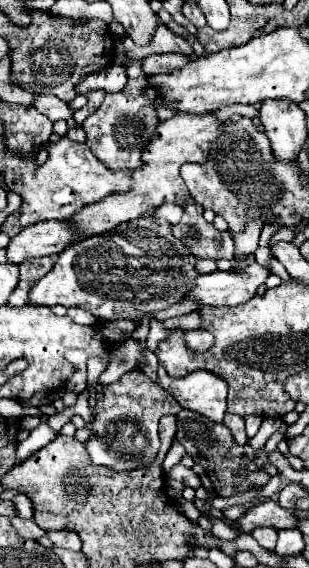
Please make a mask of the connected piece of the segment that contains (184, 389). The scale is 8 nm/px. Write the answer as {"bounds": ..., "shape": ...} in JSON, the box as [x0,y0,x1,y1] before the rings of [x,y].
{"bounds":[158,364,226,422],"shape":[[[159,364],[158,384],[170,392],[182,408],[194,410],[214,422],[222,422],[226,414],[226,382],[218,380],[212,372],[192,372],[182,380],[166,376],[166,370]]]}

